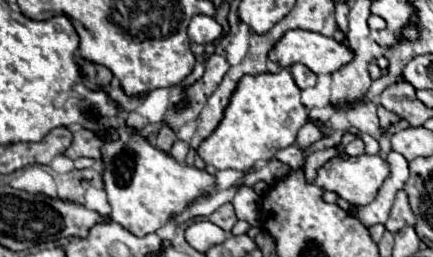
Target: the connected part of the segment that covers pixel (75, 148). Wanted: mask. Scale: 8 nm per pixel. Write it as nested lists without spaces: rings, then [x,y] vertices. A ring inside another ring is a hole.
[[[72,130],[72,144],[64,150],[64,156],[68,156],[70,160],[88,156],[88,158],[100,158],[100,148],[102,148],[102,140],[98,136],[94,136],[94,132],[90,130]]]

